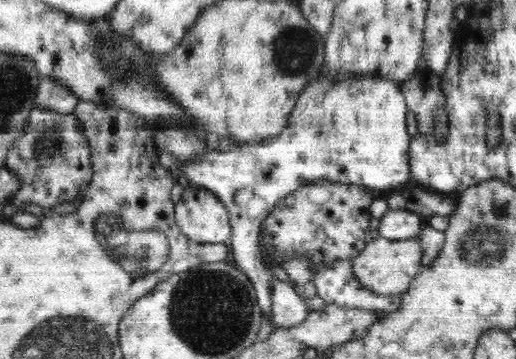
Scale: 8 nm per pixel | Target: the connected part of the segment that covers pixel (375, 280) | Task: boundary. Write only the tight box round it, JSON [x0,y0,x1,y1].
[351,235,423,296]

